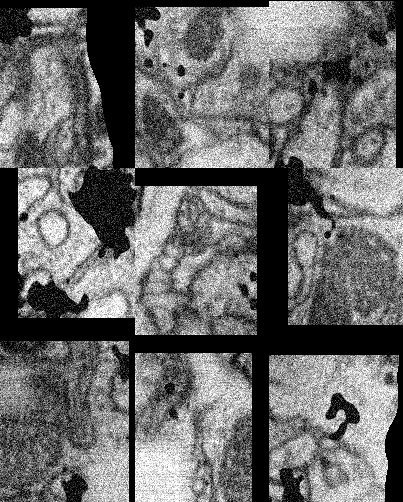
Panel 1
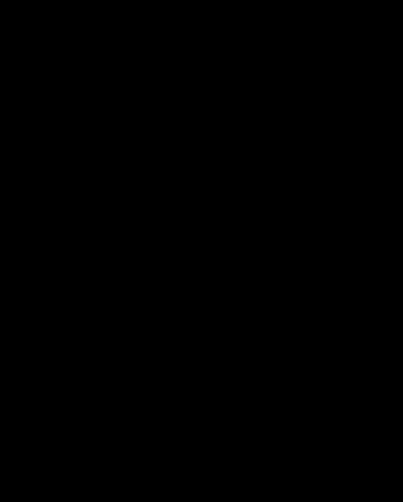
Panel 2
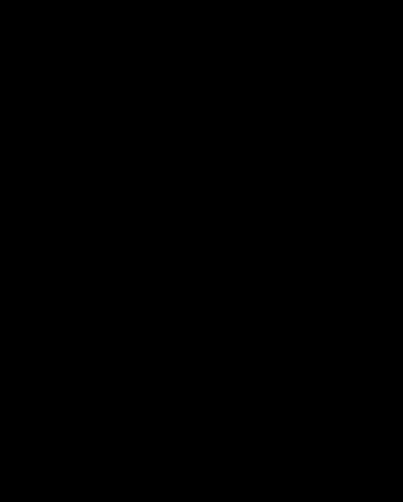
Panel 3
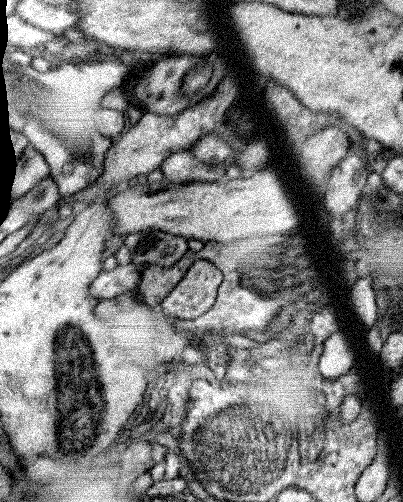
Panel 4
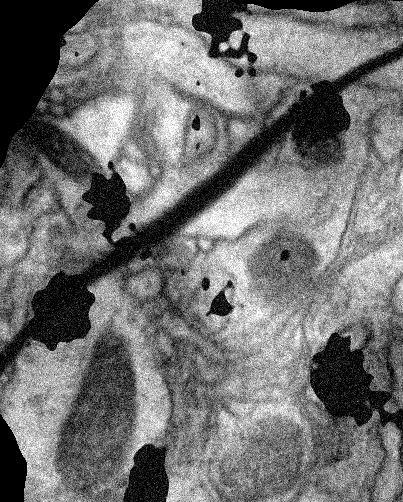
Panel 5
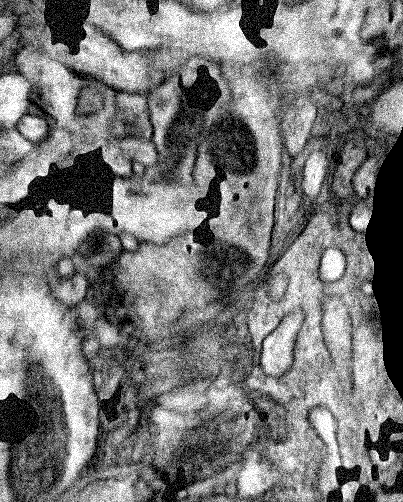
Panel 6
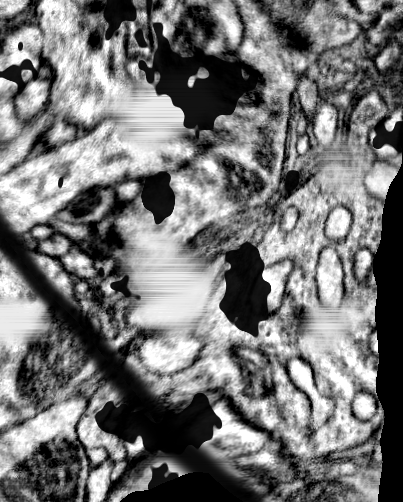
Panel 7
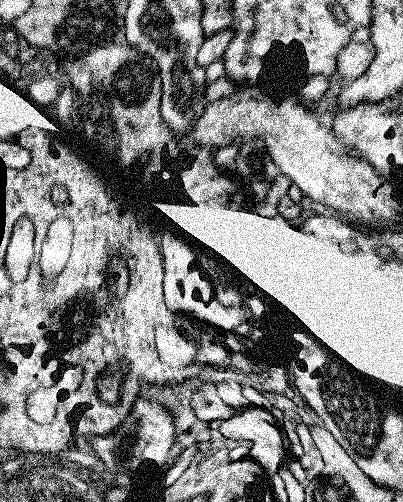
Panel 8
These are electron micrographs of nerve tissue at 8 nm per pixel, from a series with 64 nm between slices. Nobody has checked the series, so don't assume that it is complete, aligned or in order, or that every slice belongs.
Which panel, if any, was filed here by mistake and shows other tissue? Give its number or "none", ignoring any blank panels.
none

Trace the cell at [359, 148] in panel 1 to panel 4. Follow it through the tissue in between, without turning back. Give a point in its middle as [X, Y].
[209, 149]

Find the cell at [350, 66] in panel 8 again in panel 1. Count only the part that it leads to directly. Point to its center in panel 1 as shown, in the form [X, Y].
[283, 105]

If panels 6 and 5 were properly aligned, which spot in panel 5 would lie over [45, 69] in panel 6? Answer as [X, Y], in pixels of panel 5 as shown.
[149, 87]

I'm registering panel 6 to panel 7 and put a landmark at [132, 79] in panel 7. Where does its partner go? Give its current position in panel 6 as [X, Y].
[130, 151]

